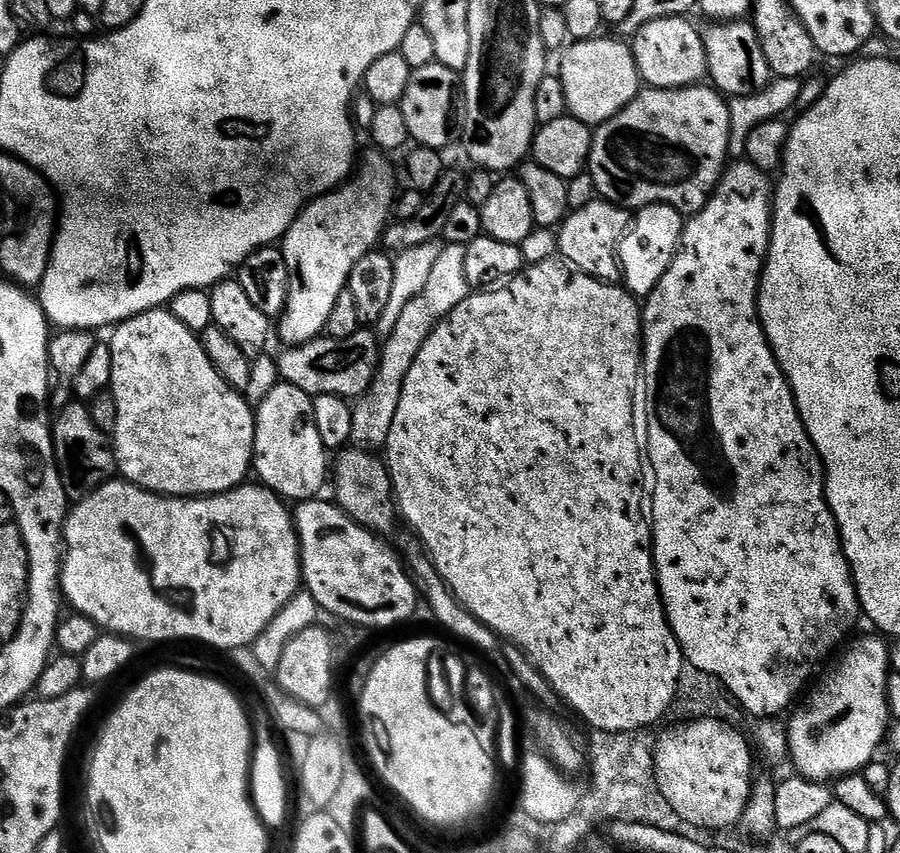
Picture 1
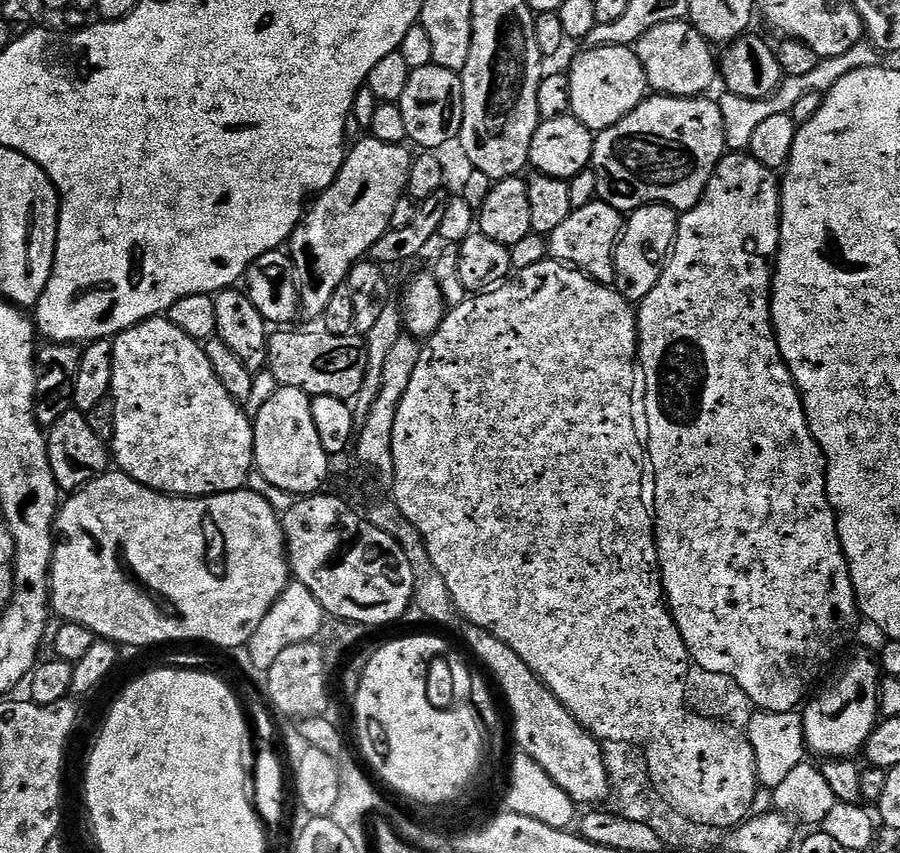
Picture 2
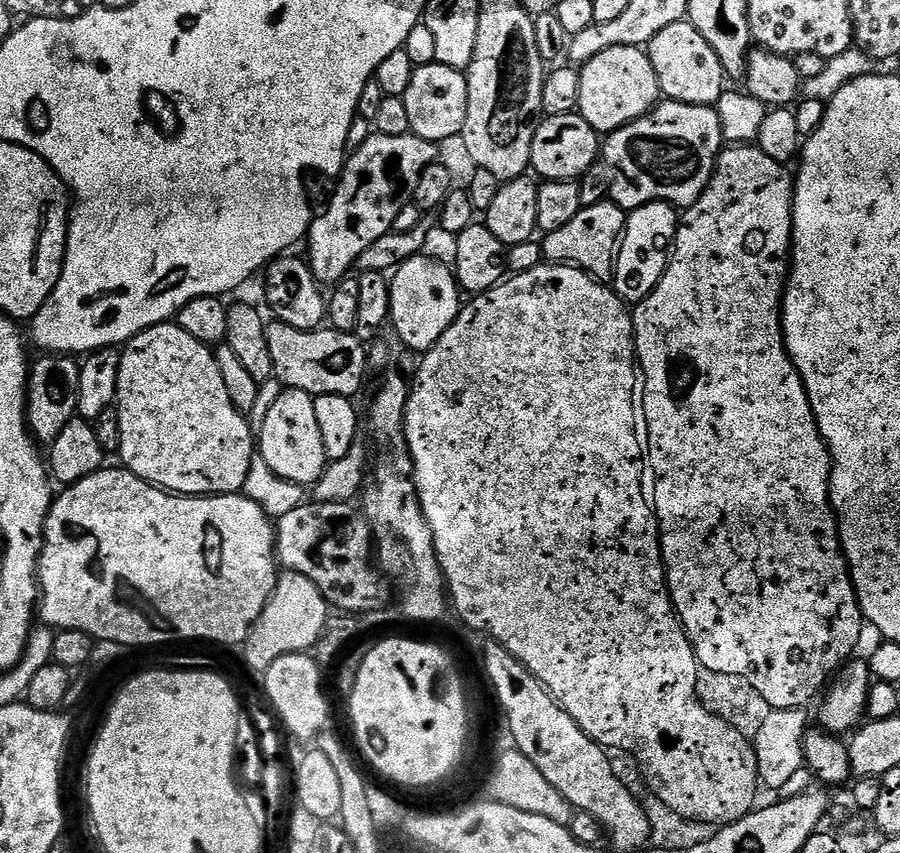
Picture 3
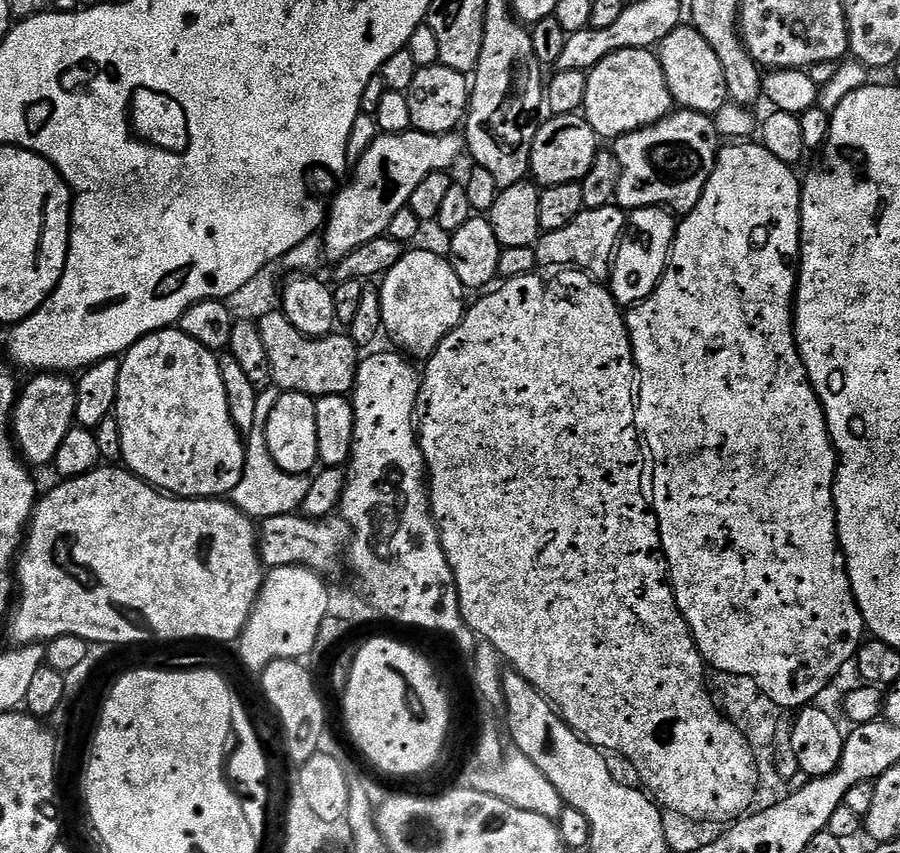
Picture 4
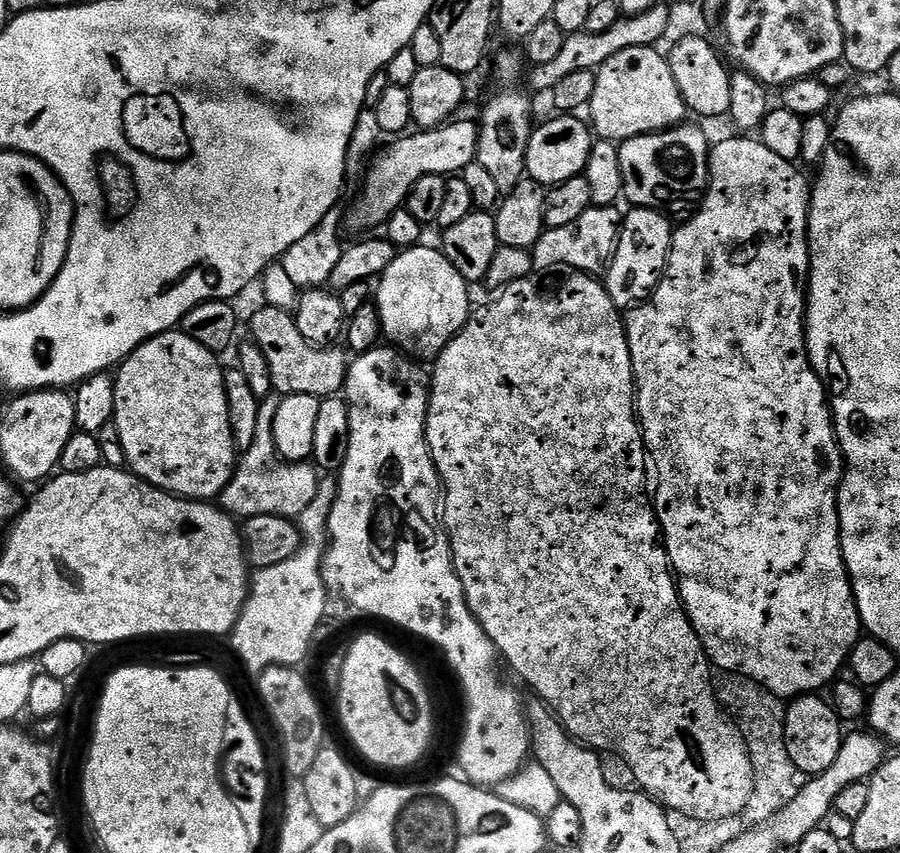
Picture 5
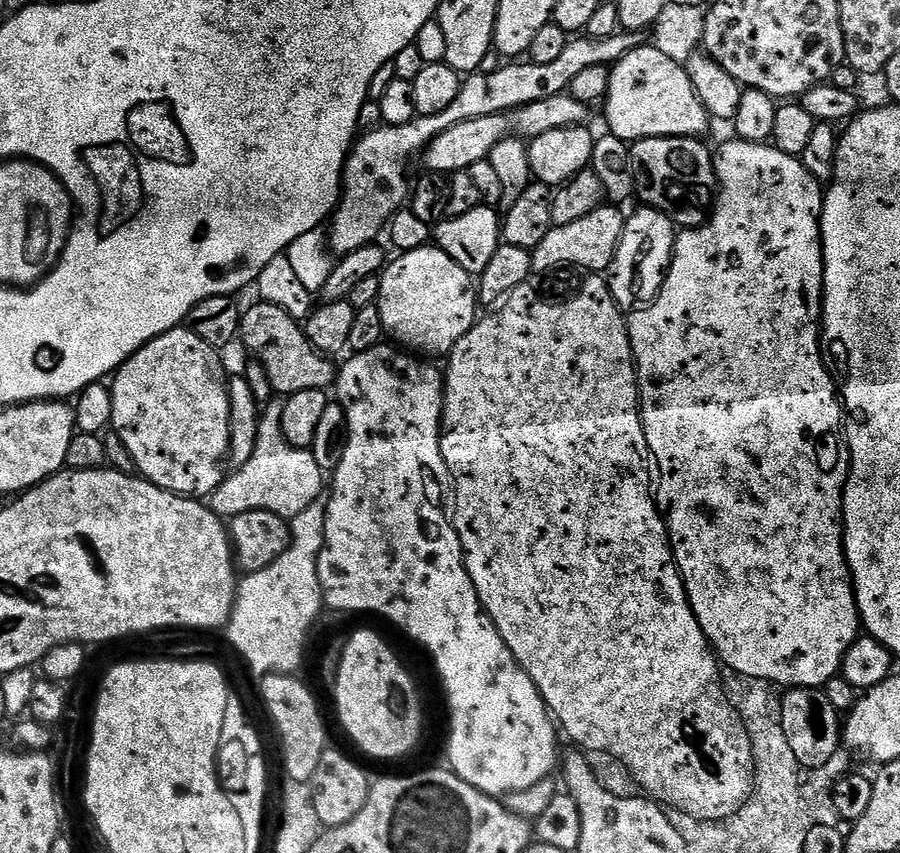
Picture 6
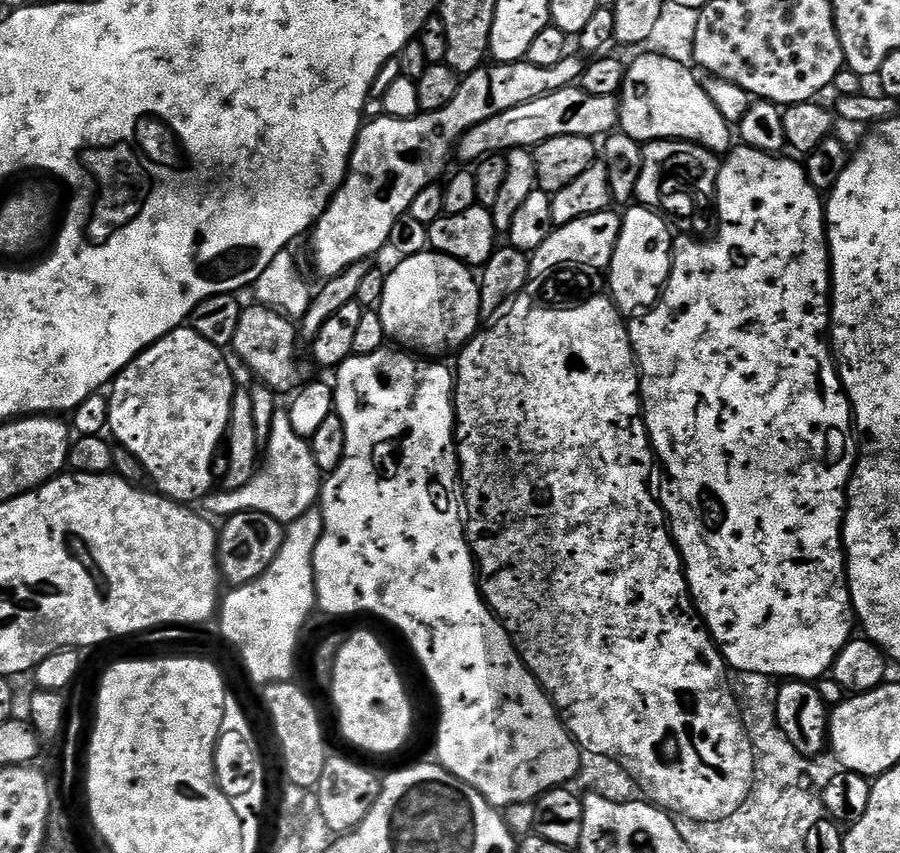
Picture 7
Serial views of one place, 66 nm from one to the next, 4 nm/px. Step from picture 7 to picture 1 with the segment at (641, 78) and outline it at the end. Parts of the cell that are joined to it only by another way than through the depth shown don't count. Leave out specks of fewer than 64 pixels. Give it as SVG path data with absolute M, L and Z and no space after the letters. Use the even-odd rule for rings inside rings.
M604 39L569 43L559 57L558 75L566 90L568 111L589 126L599 126L614 118L614 114L621 112L642 91L640 71L631 47L623 39Z

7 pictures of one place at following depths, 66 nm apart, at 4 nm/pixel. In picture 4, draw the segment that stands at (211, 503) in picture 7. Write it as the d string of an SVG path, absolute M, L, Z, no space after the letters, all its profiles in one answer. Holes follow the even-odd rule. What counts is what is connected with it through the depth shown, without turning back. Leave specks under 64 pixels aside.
M269 386L259 391L257 412L254 417L253 429L246 434L244 468L242 478L230 494L231 503L241 512L246 513L254 520L263 520L266 517L277 517L278 514L297 513L305 502L309 493L311 479L300 475L291 475L282 470L274 458L271 457L266 444L265 430L266 422L269 421L270 411L278 402L281 389Z

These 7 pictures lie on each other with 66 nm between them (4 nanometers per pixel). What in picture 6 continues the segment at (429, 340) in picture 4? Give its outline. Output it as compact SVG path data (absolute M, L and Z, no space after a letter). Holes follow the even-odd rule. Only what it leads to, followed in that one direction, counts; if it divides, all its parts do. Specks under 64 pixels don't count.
M435 246L405 252L395 258L380 276L378 303L385 333L409 353L424 358L447 357L477 322L478 288L474 277L462 270L450 254Z

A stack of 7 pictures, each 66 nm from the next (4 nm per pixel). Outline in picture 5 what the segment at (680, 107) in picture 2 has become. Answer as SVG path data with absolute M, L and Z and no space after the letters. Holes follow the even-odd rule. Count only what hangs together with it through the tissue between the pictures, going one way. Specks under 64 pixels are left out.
M677 126L666 132L651 132L649 136L635 136L620 144L622 172L624 174L624 196L629 205L647 203L664 206L679 196L703 193L710 183L710 139L700 128Z

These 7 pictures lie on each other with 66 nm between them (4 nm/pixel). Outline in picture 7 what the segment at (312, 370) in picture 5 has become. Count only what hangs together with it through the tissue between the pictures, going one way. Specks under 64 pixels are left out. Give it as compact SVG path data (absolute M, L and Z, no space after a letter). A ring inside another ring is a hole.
M256 303L245 308L242 318L238 318L238 330L230 348L231 351L236 351L237 358L256 375L255 379L259 383L277 394L283 394L288 391L291 393L301 383L300 368L296 365L296 344L298 345L297 325L284 313Z

